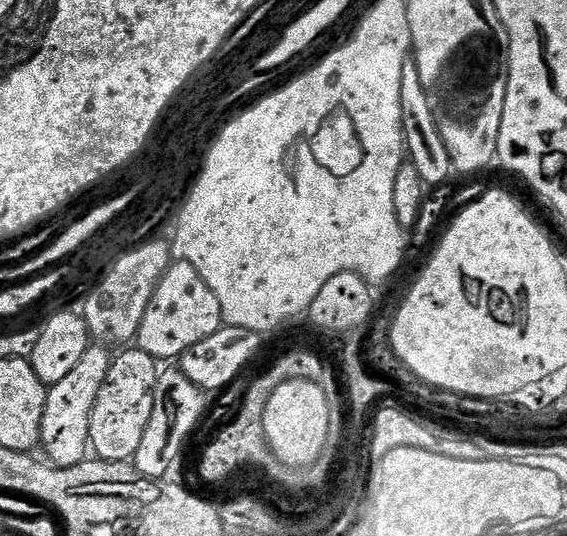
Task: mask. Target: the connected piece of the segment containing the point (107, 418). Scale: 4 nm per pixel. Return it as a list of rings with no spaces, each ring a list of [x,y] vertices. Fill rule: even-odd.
[[[126,348],[113,355],[108,376],[104,376],[104,388],[100,388],[100,396],[96,396],[90,421],[90,445],[101,461],[128,462],[136,456],[140,440],[144,440],[144,428],[148,428],[148,420],[152,420],[159,373],[159,359],[143,350]]]

